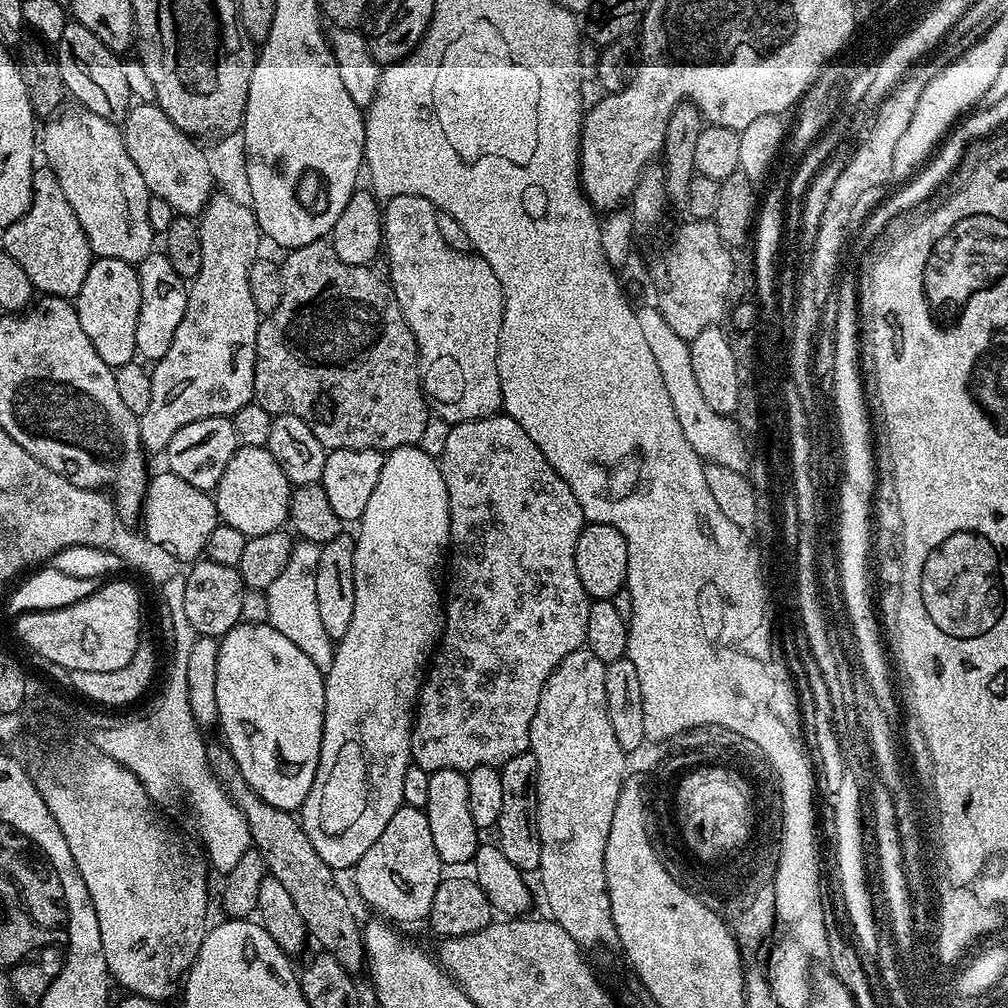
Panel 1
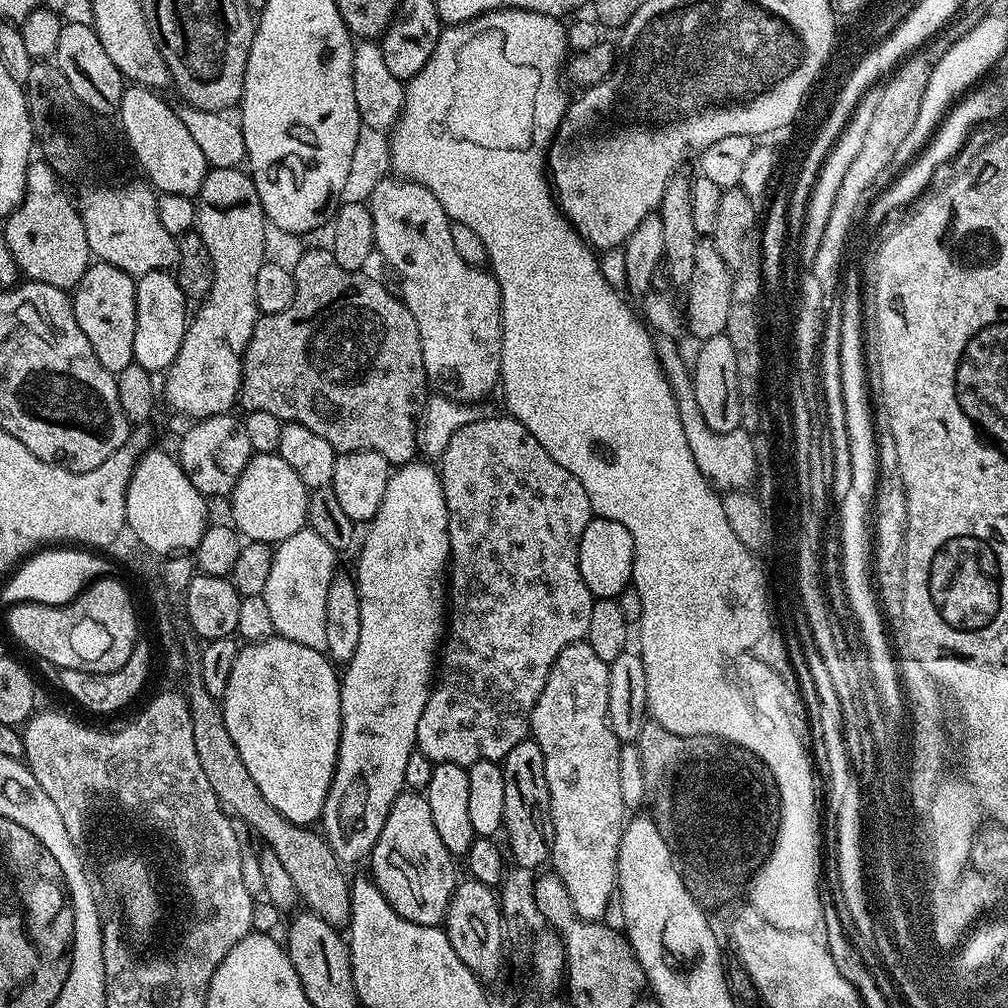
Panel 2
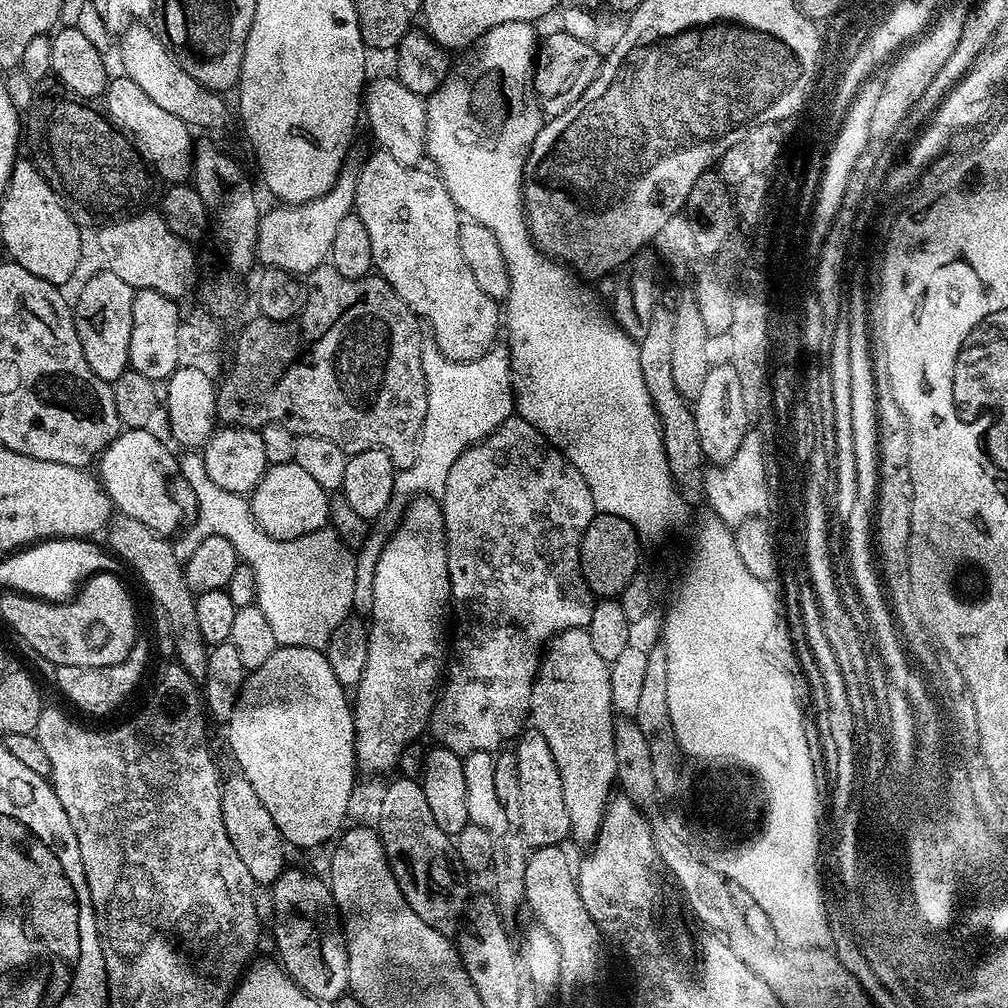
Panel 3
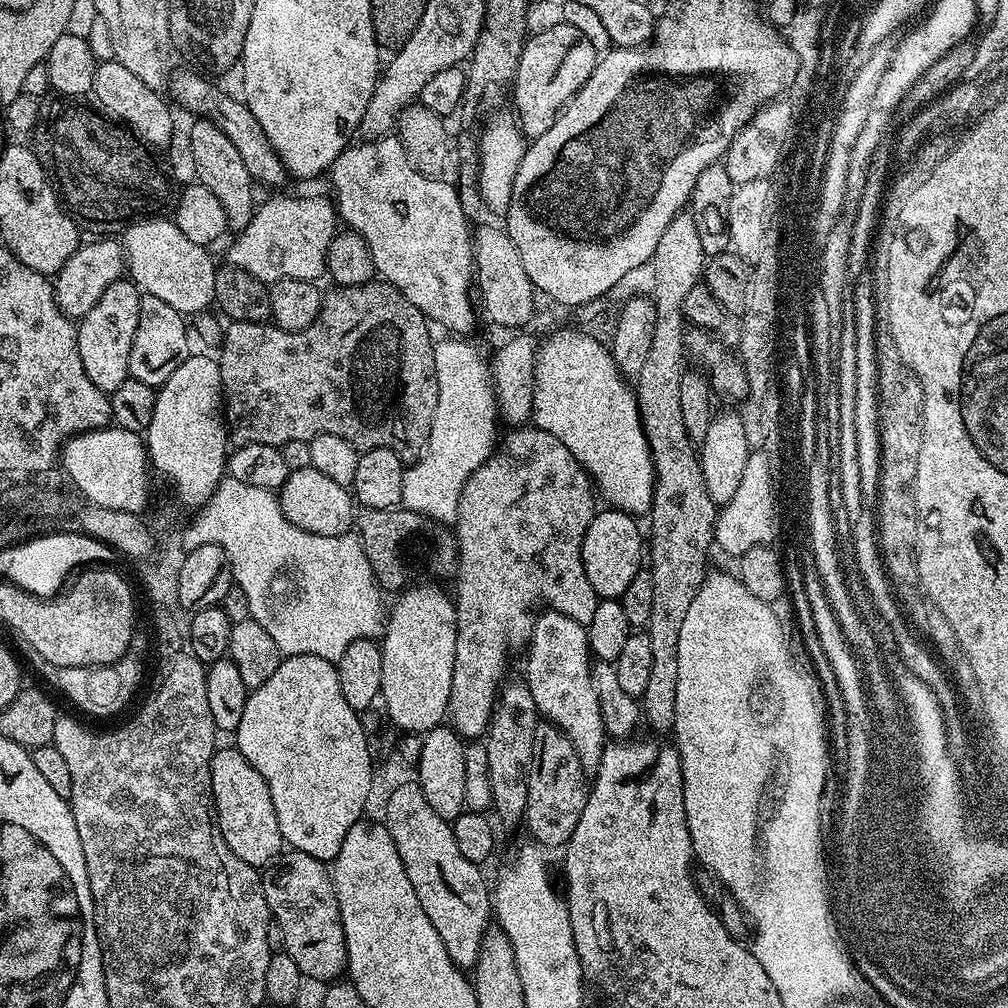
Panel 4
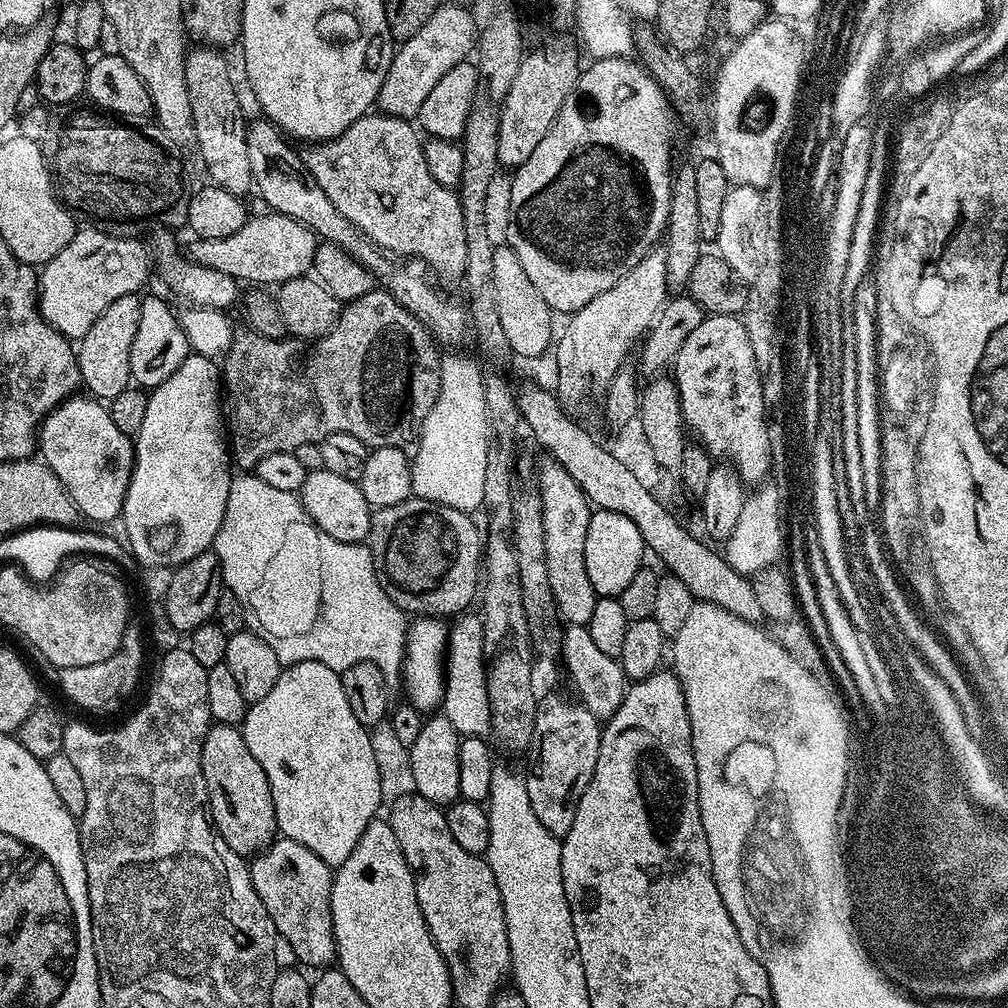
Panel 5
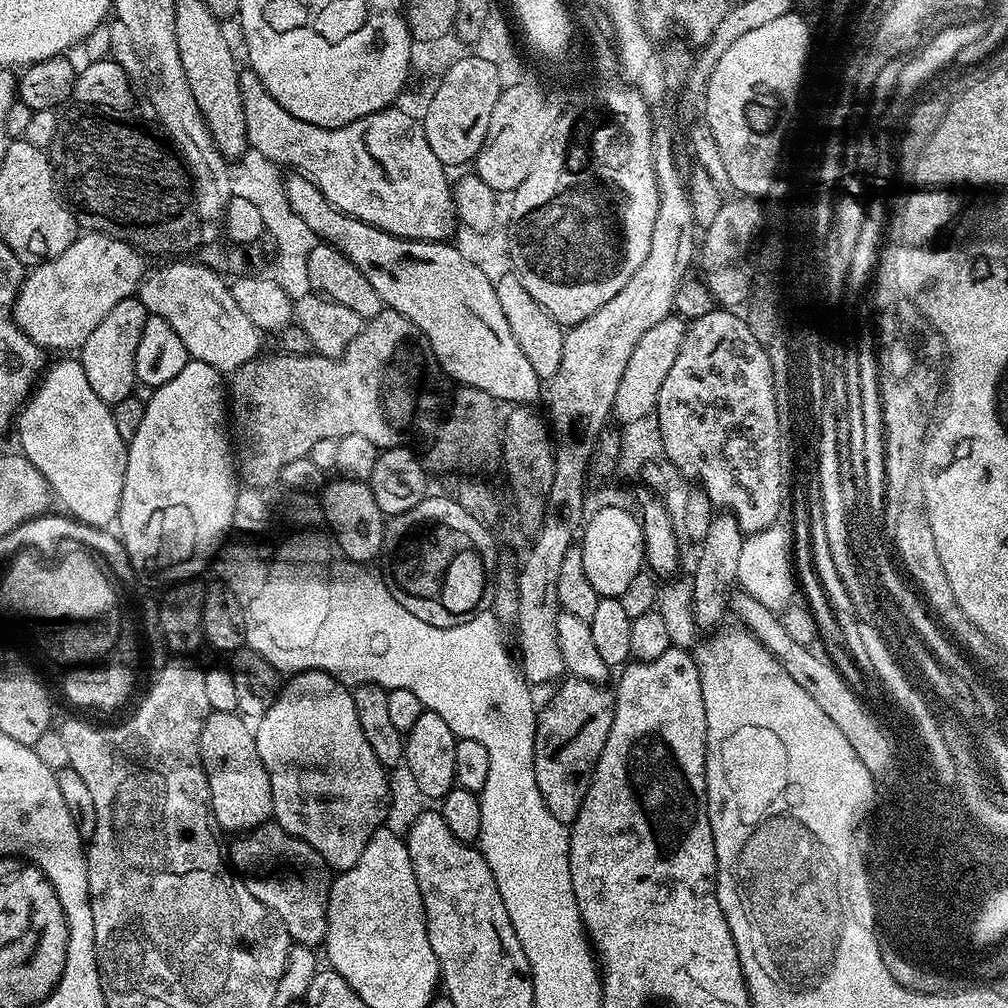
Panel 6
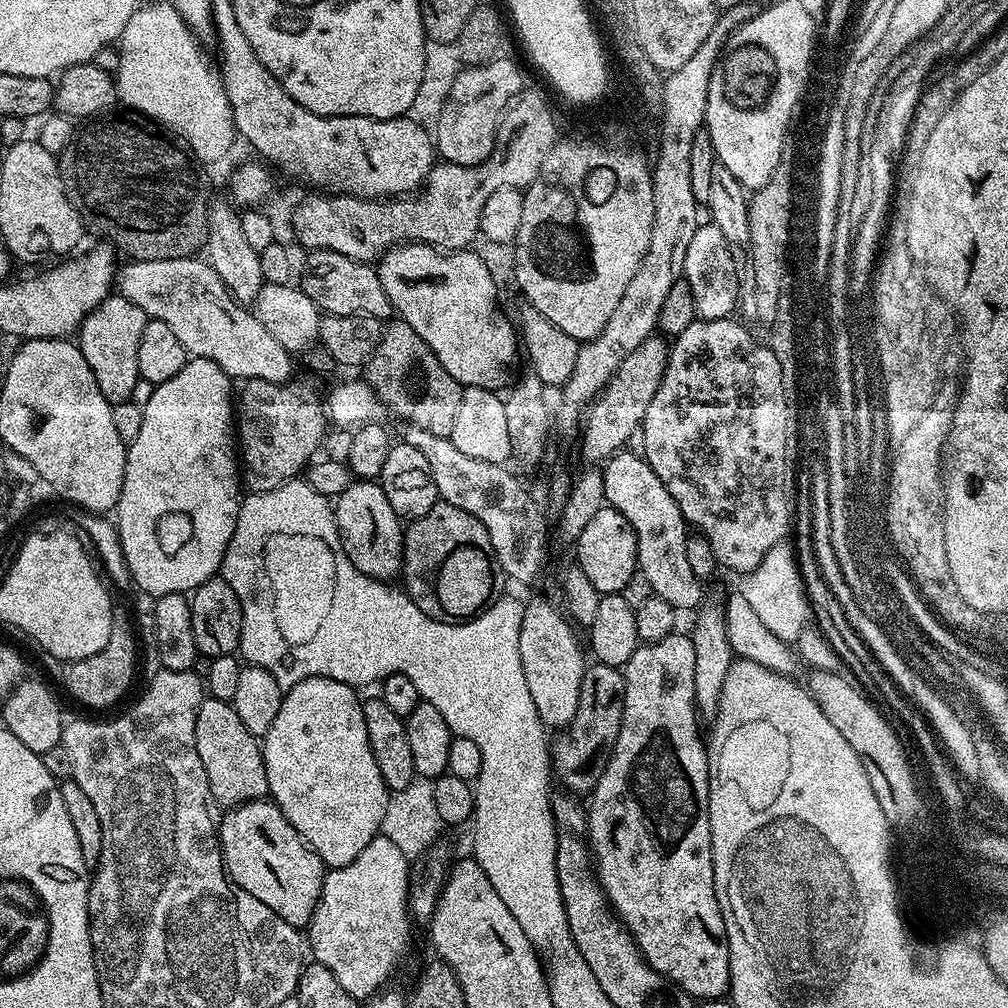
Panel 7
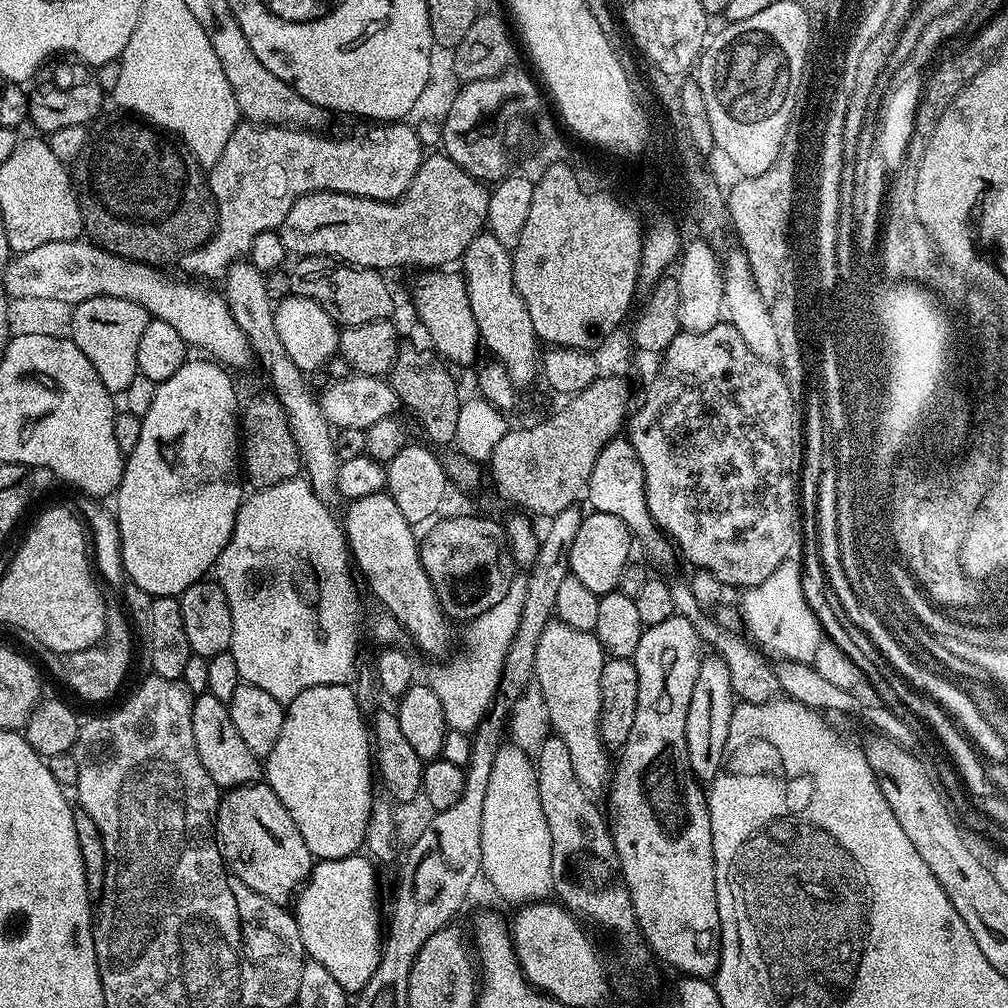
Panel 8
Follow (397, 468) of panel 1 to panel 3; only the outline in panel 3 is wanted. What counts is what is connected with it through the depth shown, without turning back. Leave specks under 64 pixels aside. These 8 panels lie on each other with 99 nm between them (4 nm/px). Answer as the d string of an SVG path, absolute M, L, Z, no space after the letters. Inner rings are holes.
M417 495L389 536L392 537L385 542L372 568L372 620L368 624L366 670L362 670L362 678L355 686L352 704L356 766L361 773L384 774L380 772L391 768L393 771L400 763L402 750L406 750L408 744L417 743L423 732L425 735L446 664L444 615L450 612L452 587L448 577L448 539L439 503L431 496Z

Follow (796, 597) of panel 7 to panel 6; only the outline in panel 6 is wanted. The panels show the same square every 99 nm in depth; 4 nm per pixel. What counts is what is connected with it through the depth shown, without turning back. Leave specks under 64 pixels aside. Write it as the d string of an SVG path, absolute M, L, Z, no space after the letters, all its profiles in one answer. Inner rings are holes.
M777 522L766 530L751 533L744 540L742 555L738 557L736 584L750 594L750 598L758 598L771 612L783 613L793 603L792 595L797 595L798 581L792 559L792 530L787 523Z

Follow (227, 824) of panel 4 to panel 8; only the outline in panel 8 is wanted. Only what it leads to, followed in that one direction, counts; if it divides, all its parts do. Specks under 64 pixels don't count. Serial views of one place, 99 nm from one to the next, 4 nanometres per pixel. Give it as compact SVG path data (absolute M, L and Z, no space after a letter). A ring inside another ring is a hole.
M207 694L197 695L192 701L192 721L198 758L202 758L202 766L206 766L206 774L214 778L217 788L241 788L244 784L254 784L261 779L261 757L256 756L254 750L246 746L246 738L238 734L238 726L234 726L225 701Z

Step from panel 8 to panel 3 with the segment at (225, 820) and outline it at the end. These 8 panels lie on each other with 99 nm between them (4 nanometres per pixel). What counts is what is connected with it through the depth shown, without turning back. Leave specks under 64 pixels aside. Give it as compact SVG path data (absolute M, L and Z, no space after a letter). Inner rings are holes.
M285 867L283 874L270 885L274 900L274 916L270 923L270 931L276 936L277 948L275 955L288 977L306 993L309 1000L321 1005L331 1005L348 992L350 966L348 965L348 941L344 938L344 925L332 898L331 887L324 884L316 876L303 872L300 868Z

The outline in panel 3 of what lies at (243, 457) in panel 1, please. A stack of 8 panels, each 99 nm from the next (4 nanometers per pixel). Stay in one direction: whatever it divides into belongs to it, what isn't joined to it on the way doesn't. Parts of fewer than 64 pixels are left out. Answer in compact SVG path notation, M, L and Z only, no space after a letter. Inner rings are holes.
M296 463L274 464L264 471L264 477L250 494L252 513L260 529L268 536L279 540L293 540L329 527L328 501L329 493L324 491L314 477L306 474L302 466Z

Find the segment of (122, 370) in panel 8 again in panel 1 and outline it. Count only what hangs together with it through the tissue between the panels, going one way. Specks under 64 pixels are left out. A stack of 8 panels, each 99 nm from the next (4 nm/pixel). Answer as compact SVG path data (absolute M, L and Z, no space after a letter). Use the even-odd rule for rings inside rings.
M105 256L93 259L90 270L86 274L86 282L82 282L82 290L74 297L74 303L78 322L82 322L82 330L86 333L86 338L90 338L94 350L98 350L98 358L102 358L106 366L115 370L137 359L134 342L134 330L138 330L138 310L140 309L140 274L137 265Z

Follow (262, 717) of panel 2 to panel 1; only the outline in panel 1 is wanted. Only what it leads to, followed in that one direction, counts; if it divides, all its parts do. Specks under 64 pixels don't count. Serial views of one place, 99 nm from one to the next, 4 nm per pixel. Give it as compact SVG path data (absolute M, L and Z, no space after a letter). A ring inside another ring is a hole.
M238 623L225 636L219 637L218 728L224 731L223 743L233 754L238 771L246 783L270 806L295 813L306 802L310 786L314 786L314 774L318 770L318 754L322 750L322 726L324 725L325 673L286 634L278 634L271 624Z

